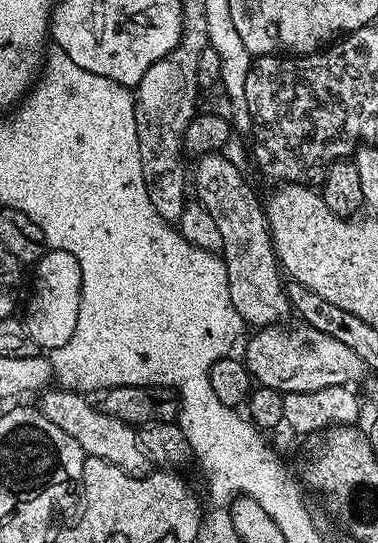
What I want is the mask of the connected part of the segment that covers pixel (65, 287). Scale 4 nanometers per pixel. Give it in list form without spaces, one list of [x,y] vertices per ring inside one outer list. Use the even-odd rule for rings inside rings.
[[[62,249],[46,250],[35,264],[35,281],[23,324],[29,338],[43,351],[63,347],[75,333],[81,302],[82,271],[78,260]]]

